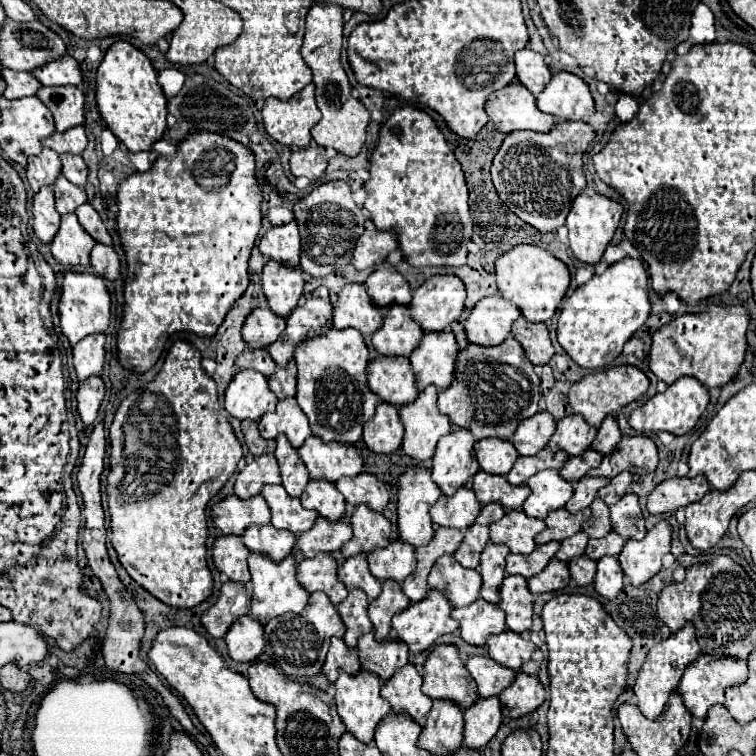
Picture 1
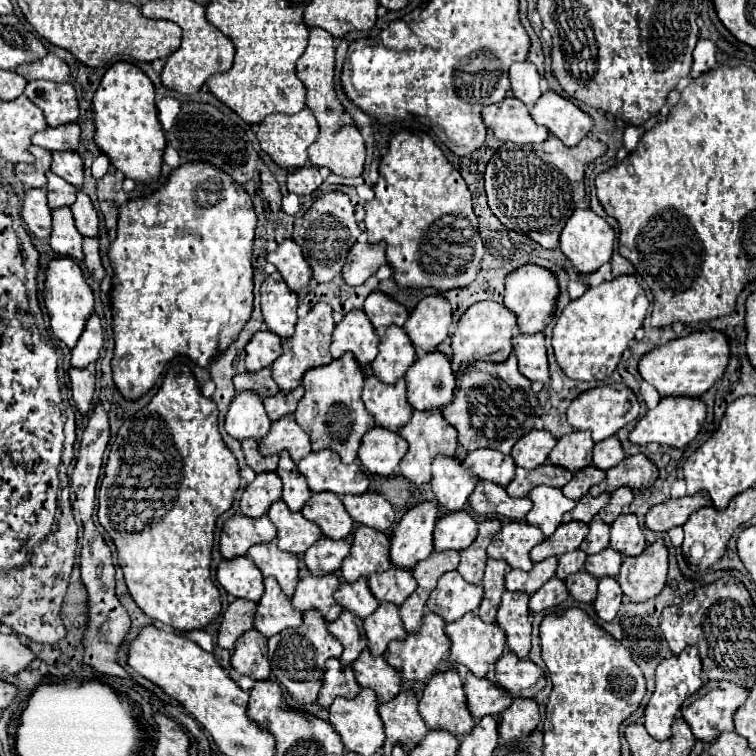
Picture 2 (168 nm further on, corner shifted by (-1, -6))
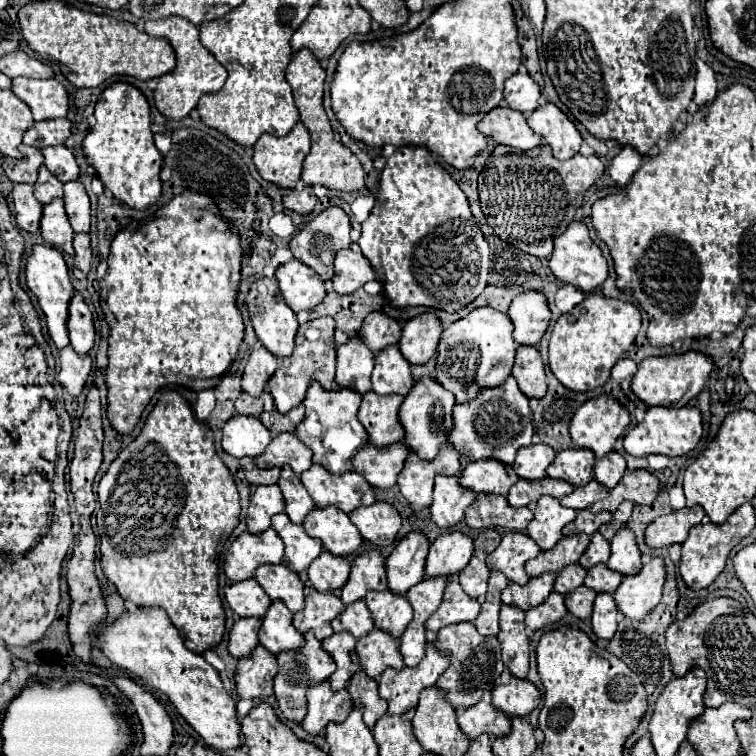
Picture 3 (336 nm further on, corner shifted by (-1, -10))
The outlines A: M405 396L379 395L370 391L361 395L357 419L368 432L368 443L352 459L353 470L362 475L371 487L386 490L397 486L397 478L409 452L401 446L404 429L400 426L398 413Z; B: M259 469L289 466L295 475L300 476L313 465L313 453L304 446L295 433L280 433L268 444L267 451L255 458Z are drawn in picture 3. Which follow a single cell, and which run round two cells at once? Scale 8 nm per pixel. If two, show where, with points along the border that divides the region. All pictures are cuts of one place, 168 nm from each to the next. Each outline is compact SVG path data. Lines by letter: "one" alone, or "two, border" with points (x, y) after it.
A: two, border (368, 442), (375, 446), (386, 446), (393, 442), (400, 442)
B: one

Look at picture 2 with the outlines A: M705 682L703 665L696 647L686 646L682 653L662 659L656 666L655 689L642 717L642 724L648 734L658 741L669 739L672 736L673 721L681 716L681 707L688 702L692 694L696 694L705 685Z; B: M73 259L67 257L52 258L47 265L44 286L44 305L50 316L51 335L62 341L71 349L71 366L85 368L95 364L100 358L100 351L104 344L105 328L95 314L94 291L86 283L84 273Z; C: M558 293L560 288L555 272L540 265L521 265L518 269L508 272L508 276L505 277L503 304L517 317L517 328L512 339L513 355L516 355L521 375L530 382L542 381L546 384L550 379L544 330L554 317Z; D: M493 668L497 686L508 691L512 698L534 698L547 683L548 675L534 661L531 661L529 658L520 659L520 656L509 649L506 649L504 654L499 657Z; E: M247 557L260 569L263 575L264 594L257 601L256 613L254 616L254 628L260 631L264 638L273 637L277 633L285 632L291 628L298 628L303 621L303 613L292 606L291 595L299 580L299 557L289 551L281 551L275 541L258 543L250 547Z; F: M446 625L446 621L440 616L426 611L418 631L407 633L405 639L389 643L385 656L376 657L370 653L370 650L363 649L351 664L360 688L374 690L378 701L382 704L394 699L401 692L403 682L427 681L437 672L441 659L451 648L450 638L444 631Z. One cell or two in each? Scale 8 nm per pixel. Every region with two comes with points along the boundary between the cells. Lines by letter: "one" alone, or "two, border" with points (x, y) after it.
A: one
B: two, border (94, 314), (84, 324), (82, 333), (72, 349)
C: two, border (516, 331), (526, 333), (543, 332)
D: one
E: two, border (263, 578), (272, 577), (279, 584), (281, 590), (290, 597)
F: two, border (385, 656), (387, 662), (400, 675), (402, 682)

